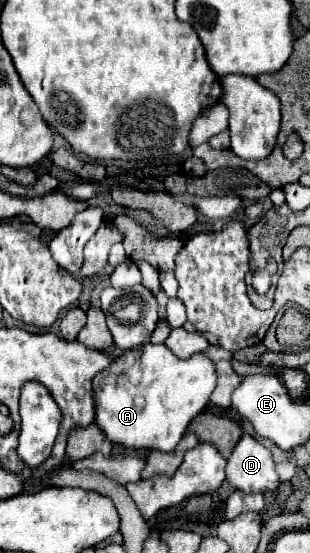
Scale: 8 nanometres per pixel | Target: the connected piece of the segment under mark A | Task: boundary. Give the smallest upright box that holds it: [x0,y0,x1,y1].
[94,344,216,452]

